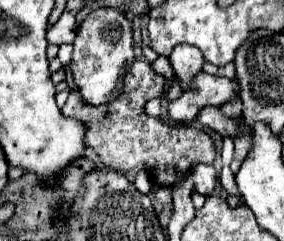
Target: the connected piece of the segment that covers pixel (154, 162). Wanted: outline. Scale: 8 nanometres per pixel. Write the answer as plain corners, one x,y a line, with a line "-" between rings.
136,60
124,76
122,92
108,104
92,106
82,100
80,90
72,90
62,114
86,124
86,144
94,148
106,170
128,172
142,166
160,188
176,188
198,164
214,164
214,140
192,126
170,126
162,118
146,114
146,102
164,92
166,78
152,72
148,62

